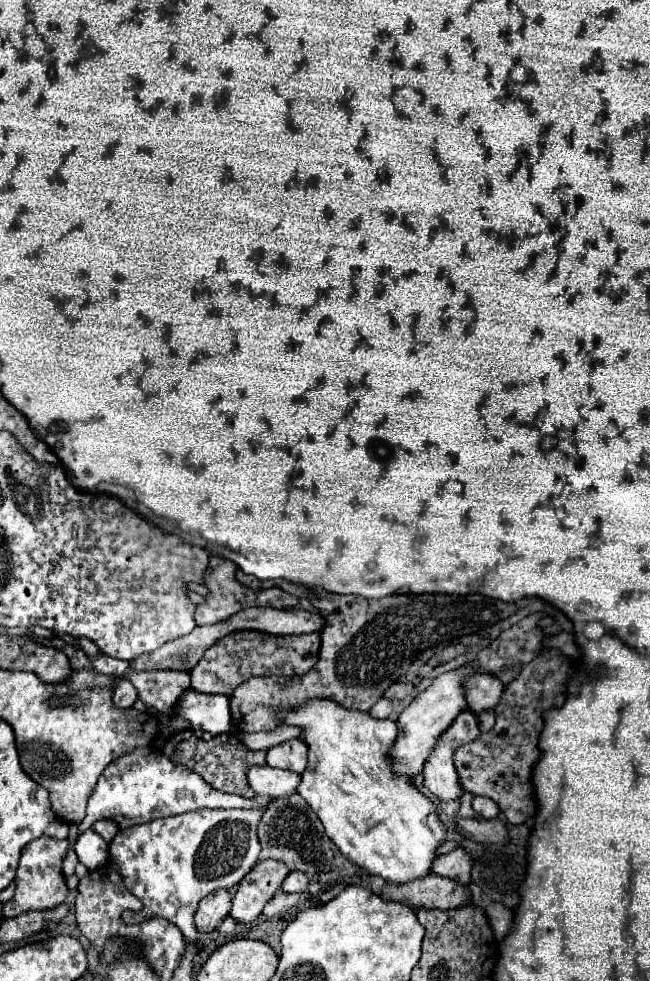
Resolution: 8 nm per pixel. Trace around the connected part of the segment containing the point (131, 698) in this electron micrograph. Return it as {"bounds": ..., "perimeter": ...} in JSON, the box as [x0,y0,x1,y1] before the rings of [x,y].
{"bounds":[112,679,138,709],"perimeter":[[[118,679],[114,685],[114,691],[112,691],[114,705],[126,709],[126,707],[132,707],[136,699],[138,699],[138,691],[134,689],[134,685],[128,679]]]}

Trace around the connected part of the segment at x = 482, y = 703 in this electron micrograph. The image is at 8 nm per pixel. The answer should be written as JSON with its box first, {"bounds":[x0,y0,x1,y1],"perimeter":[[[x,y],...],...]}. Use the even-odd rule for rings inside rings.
{"bounds":[468,675,504,715],"perimeter":[[[474,675],[474,679],[468,679],[468,687],[468,709],[476,715],[494,709],[504,695],[504,683],[494,675]]]}

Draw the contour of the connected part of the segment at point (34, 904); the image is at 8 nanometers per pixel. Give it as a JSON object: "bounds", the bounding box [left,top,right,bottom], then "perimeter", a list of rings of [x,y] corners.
{"bounds":[4,837,68,917],"perimeter":[[[38,837],[36,841],[28,843],[22,849],[18,873],[16,873],[16,891],[10,901],[4,903],[4,917],[18,917],[26,911],[36,911],[36,909],[52,909],[60,903],[66,901],[68,897],[68,885],[66,877],[62,873],[62,861],[68,851],[68,841],[60,841],[54,837]]]}

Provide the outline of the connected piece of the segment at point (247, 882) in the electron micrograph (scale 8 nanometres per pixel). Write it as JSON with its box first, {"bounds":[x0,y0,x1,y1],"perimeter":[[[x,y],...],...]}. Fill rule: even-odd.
{"bounds":[230,859,290,923],"perimeter":[[[276,859],[260,861],[236,887],[236,895],[232,899],[232,911],[230,917],[234,917],[240,923],[254,921],[264,905],[276,895],[276,891],[282,887],[282,881],[290,869]]]}

